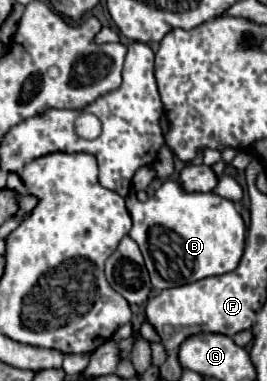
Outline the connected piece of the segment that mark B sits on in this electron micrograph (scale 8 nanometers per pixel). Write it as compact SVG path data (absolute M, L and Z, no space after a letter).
M165 181L147 201L127 195L133 227L131 239L139 245L155 289L179 287L205 277L223 275L237 267L243 255L245 221L229 199L215 193L185 193L177 181Z

